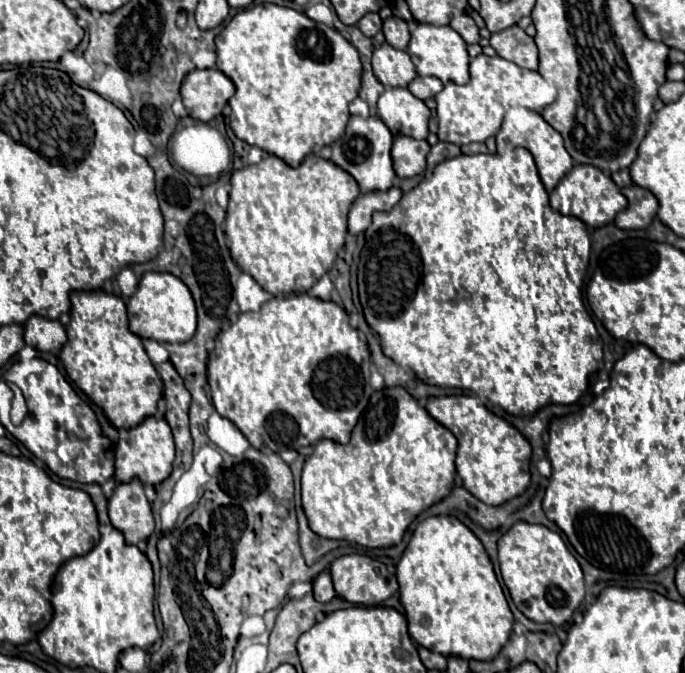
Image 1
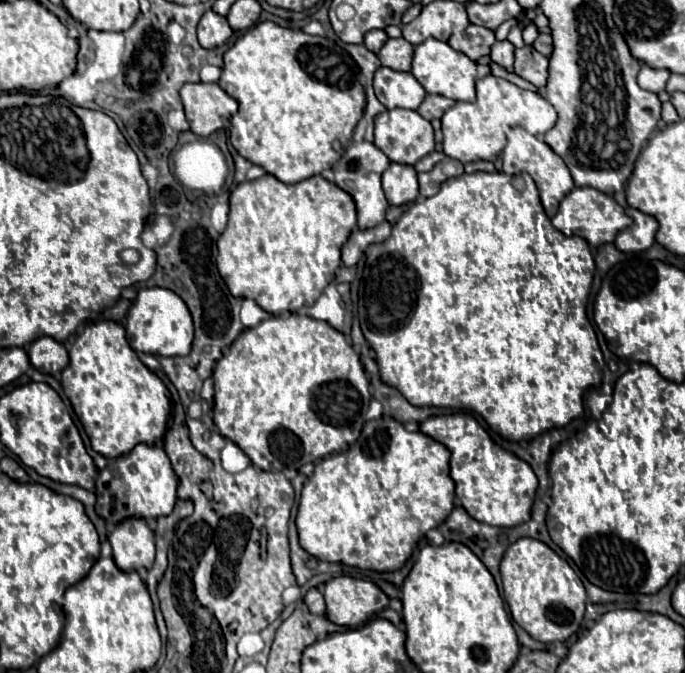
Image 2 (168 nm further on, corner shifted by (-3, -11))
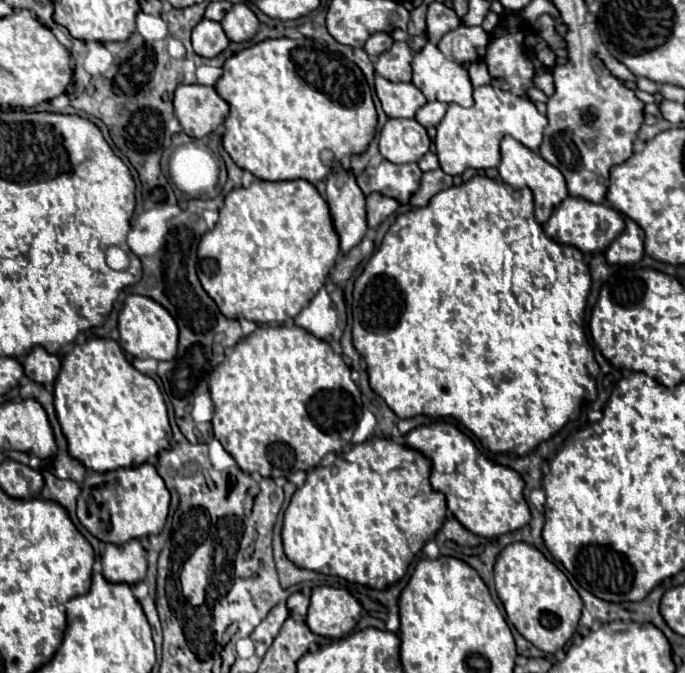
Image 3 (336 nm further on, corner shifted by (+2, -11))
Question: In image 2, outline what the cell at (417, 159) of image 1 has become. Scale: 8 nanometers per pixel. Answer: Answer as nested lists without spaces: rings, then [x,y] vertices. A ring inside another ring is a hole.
[[[391,163],[383,173],[383,193],[387,195],[387,203],[393,207],[401,207],[419,197],[417,173],[411,165]]]

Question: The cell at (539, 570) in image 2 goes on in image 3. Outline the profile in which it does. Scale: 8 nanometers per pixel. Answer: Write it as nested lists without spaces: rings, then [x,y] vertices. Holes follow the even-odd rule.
[[[510,543],[496,559],[494,579],[506,617],[518,633],[542,651],[554,653],[556,649],[562,649],[572,637],[582,611],[582,599],[570,585],[568,577],[534,545]]]

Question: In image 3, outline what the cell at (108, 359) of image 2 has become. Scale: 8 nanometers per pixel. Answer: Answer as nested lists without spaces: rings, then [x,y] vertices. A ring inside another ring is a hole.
[[[92,337],[84,345],[78,345],[76,353],[70,351],[62,359],[62,369],[54,385],[54,409],[68,439],[70,455],[74,455],[74,459],[82,459],[82,463],[86,463],[92,471],[138,467],[154,459],[162,449],[170,447],[168,411],[156,381],[128,363],[114,339]]]

